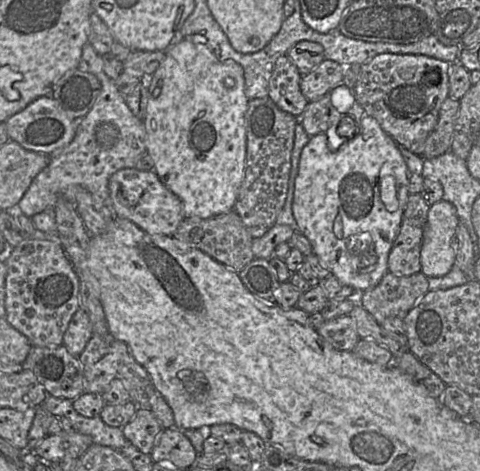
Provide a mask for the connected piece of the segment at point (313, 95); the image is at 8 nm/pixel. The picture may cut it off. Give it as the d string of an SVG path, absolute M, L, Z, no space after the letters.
M325 58L309 74L302 76L300 89L310 102L322 97L329 90L338 87L338 84L342 81L343 66Z

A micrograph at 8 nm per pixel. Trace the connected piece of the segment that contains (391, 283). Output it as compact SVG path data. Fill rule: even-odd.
M388 272L371 290L357 296L364 309L382 324L387 318L404 321L409 311L429 291L429 280L421 272L398 276Z

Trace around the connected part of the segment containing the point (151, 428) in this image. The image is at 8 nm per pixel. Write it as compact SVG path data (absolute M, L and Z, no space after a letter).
M137 409L134 417L123 428L123 434L140 452L150 454L162 425L150 410Z

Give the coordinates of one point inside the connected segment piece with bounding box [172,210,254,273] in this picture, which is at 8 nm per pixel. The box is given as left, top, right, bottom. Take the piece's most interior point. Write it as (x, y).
(224, 237)

